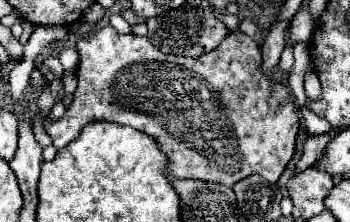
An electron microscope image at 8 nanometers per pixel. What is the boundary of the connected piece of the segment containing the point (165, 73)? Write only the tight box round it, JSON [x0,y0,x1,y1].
[42,26,300,186]

